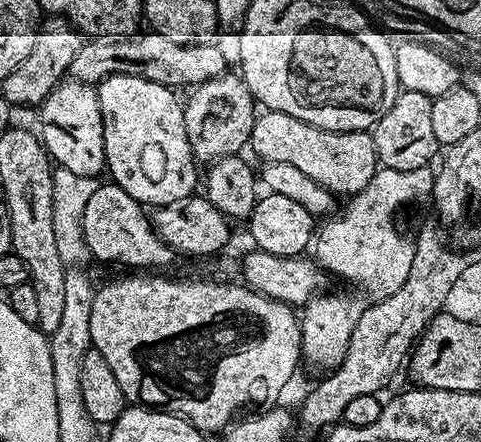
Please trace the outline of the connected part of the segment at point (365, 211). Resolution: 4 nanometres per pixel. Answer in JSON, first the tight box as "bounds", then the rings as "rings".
{"bounds":[315,165,434,299],"rings":[[[429,165],[415,167],[415,171],[395,171],[394,169],[378,168],[377,173],[363,187],[363,191],[352,194],[349,210],[346,213],[338,212],[325,226],[318,228],[315,233],[315,249],[317,254],[315,260],[326,274],[342,277],[345,281],[350,281],[353,285],[358,285],[369,299],[380,299],[395,295],[403,283],[407,283],[407,275],[411,275],[411,259],[413,258],[413,241],[405,238],[397,230],[397,225],[393,222],[393,213],[401,209],[401,205],[409,205],[412,201],[417,201],[420,197],[428,198],[433,192],[434,170]]]}

